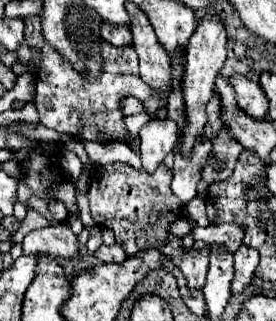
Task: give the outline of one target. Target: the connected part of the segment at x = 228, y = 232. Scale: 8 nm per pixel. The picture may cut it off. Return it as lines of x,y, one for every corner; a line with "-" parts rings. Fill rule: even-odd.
210,224
206,228
196,226
192,230
192,234
194,234
194,240
204,240
206,244
218,242
218,244
228,246
228,250
236,252
240,248
240,244
242,244
244,228
242,226
234,226
234,224

